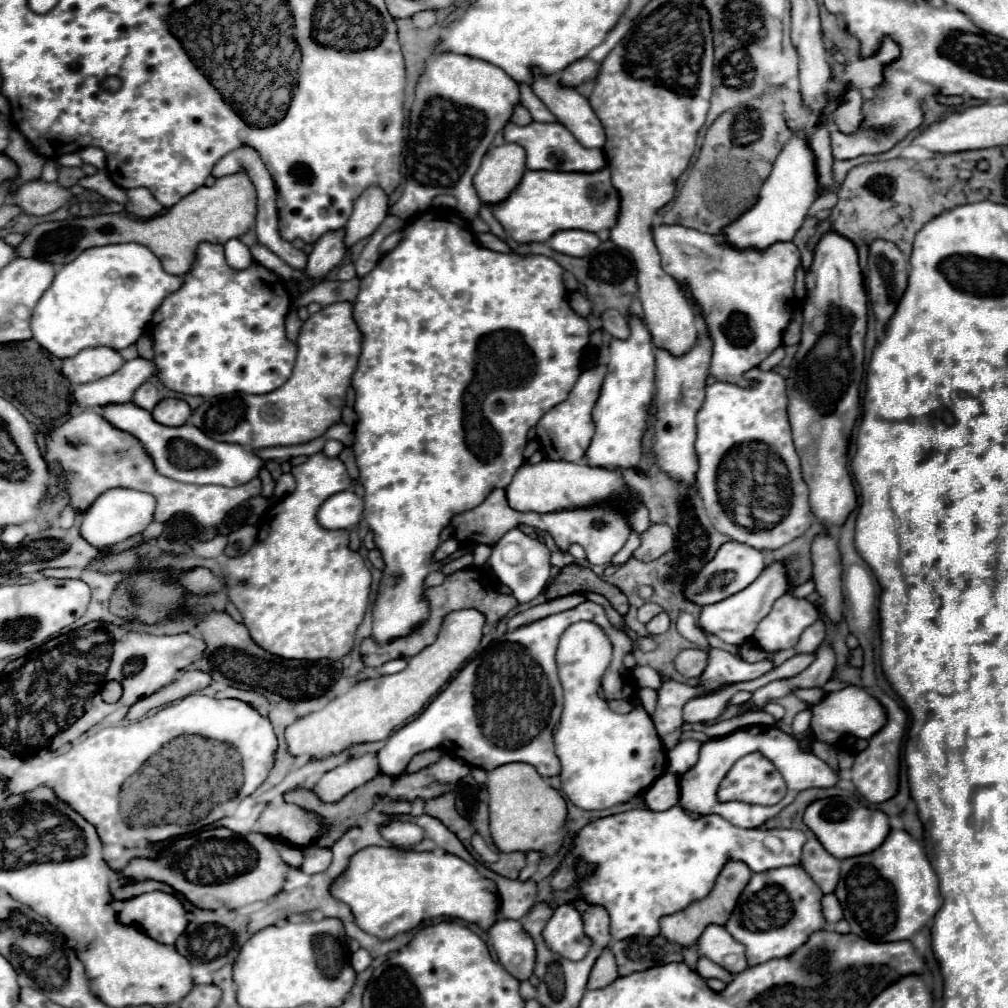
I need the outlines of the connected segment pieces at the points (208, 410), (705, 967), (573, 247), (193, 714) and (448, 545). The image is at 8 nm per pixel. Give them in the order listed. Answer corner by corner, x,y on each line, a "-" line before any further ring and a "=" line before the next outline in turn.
347,301
333,303
303,323
293,375
277,391
265,395
231,393
223,399
207,399
193,411
189,423
215,441
237,443
247,449
301,445
325,435
329,427
341,423
345,391
361,355
361,331
353,321
351,309
353,305
=
699,957
699,961
697,961
697,973
703,977
703,979
711,979
711,977
717,977
717,979
721,979
721,981
725,981
725,983
729,983
731,979
733,979
733,975
731,973
727,973
725,969
721,969
717,963
713,963
713,961
709,961
707,957
=
559,231
547,241
547,245
563,255
587,257
601,245
601,239
589,231
=
189,695
155,715
149,715
137,723
121,725
121,727
107,727
99,733
87,737
83,743
77,743
71,747
69,753
53,759
37,757
31,763
31,769
17,773
9,779
9,791
15,795
29,793
39,787
49,787
71,809
75,809
85,821
89,821
101,841
105,843
119,843
123,847
139,845
143,839
149,843
157,843
175,835
185,835
189,827
169,823
169,825
153,825
149,827
149,833
139,833
139,829
133,829
125,825
121,811
119,811
119,791
123,781
133,775
153,753
157,753
165,743
179,735
201,735
207,739
217,739
233,745
239,751
239,765
243,771
243,785
237,793
237,797
229,799
227,803
221,803
211,809
211,813
201,819
201,825
207,825
211,821
217,821
225,815
231,815
231,801
241,801
243,797
251,795
267,777
269,769
273,767
273,753
277,749
277,737
273,733
273,727
267,717
259,715
251,705
237,701
237,699
215,699
205,695
=
447,539
447,541
443,541
443,543
437,547
433,559
435,559
435,561
445,561
457,547
459,547
459,541
457,541
457,539

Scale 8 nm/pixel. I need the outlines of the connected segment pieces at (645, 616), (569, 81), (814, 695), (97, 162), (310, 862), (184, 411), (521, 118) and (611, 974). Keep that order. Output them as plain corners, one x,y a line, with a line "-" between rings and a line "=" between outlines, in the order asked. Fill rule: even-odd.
645,603
643,607
639,607
639,619
641,619
641,623
649,623
661,611
663,611
661,605
657,605
657,603
=
579,59
575,61
573,65
569,65
563,75
561,75
561,83
567,85
567,87
577,87
593,77
599,75
599,69
601,69
601,63
597,61
591,61
591,59
=
795,689
793,691
793,695
797,695
799,699
803,699
803,701
807,701
809,705
815,705
817,701
821,701
823,699
823,689
=
85,147
85,149
79,151
79,155
81,155
81,159
85,163
95,165
97,169
105,169
105,153
101,149
97,149
97,147
=
315,843
303,847
303,865
299,867
303,873
313,875
313,873
321,873
329,867
331,861
331,853
325,847
319,847
=
163,399
153,409
153,419
167,427
181,427
187,423
191,415
191,409
181,399
=
515,105
513,115
511,115
511,121
513,121
513,123
517,123
517,125
527,125
527,123
531,123
533,119
531,119
529,111
527,111
523,105
=
605,949
603,955
593,965
587,989
601,989
615,979
617,979
617,965
613,961
613,953
609,949

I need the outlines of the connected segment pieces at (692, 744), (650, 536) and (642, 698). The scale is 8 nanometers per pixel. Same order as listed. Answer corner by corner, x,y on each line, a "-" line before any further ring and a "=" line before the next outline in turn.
693,739
675,745
671,751
667,751
667,759
669,759
667,771
673,775
683,775
685,771
689,771
699,759
699,747
701,743
=
651,525
641,535
641,545
633,553
639,561
653,561
665,553
669,553
675,547
675,533
669,525
=
639,689
639,691
637,691
637,699
639,699
639,703
643,705
643,709
651,715
653,709
655,709
655,701
657,701
655,689

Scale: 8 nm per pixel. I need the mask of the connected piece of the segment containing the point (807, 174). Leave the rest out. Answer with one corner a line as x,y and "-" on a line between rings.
801,131
791,137
791,141
783,147
777,161
773,163
773,171
761,187
759,201
753,209
743,213
729,229
725,229
723,237
739,249
755,247
767,249
777,241
791,241
797,229
803,225
807,209
813,205
817,197
817,175
813,167
813,153
807,145
809,133

